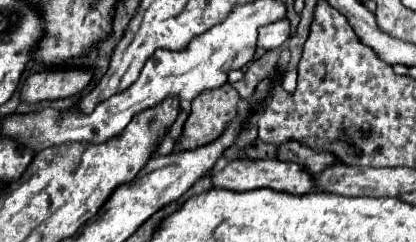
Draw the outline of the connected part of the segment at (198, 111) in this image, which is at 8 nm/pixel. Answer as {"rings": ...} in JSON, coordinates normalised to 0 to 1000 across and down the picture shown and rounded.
{"rings":[[[553,343],[471,401],[471,417],[462,417],[457,475],[442,508],[433,607],[476,616],[519,583],[519,566],[538,550],[553,500],[572,483],[577,417],[582,409],[572,376]]]}

